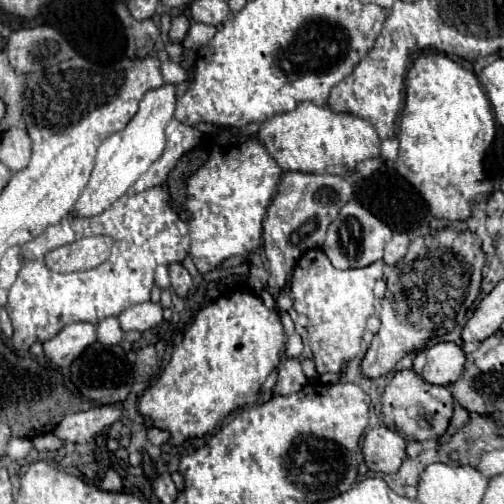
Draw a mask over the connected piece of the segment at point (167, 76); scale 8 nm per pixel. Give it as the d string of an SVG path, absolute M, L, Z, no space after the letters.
M162 59L160 71L162 71L162 77L164 77L166 83L176 83L176 85L178 85L178 83L182 83L182 81L186 79L184 69L182 69L178 63L170 61L170 59Z

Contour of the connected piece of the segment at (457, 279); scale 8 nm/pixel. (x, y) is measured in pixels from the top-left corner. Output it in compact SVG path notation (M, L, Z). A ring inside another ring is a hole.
M440 229L426 237L416 237L406 257L386 277L388 289L382 299L382 325L362 361L362 375L370 379L388 375L404 353L420 351L430 339L450 333L458 317L466 315L480 295L484 263L486 257L480 239L472 231Z

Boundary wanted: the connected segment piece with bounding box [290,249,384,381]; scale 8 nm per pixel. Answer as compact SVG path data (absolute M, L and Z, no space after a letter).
M320 249L306 251L290 281L290 293L296 313L308 317L308 337L314 355L316 375L308 381L318 381L324 373L340 373L342 365L348 365L362 345L366 319L374 313L374 283L382 277L382 261L362 269L336 269Z

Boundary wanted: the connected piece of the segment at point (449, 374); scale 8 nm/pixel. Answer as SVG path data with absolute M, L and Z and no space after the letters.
M436 343L414 359L414 371L432 385L450 385L464 371L466 353L456 343Z

